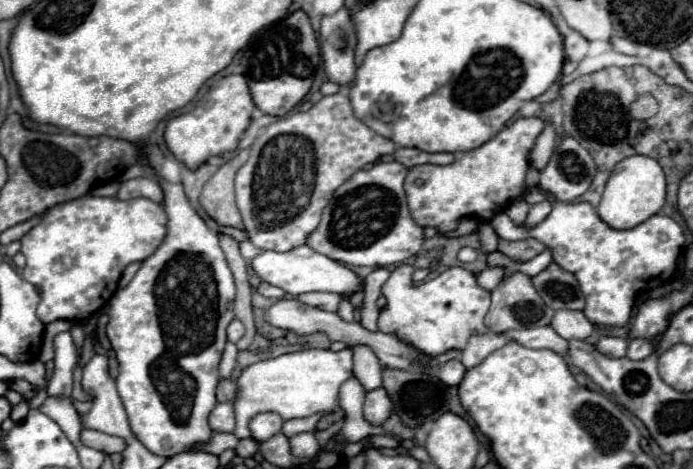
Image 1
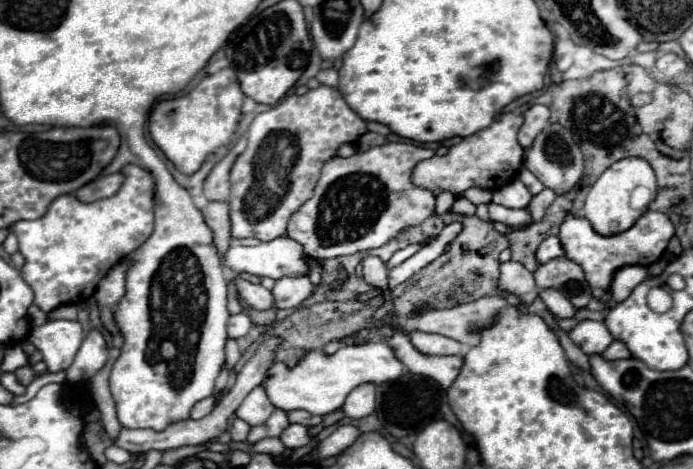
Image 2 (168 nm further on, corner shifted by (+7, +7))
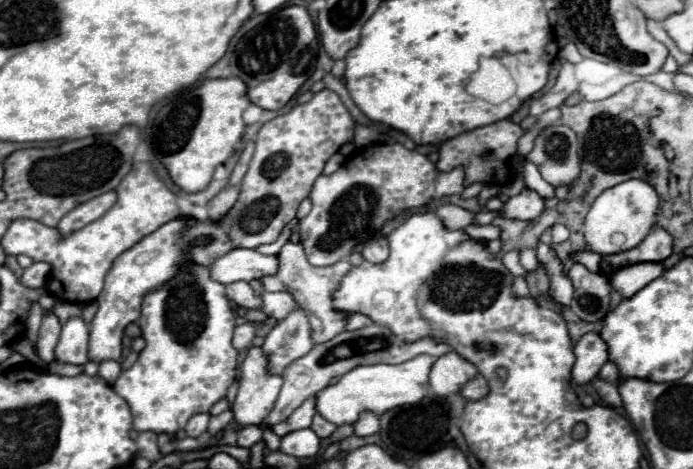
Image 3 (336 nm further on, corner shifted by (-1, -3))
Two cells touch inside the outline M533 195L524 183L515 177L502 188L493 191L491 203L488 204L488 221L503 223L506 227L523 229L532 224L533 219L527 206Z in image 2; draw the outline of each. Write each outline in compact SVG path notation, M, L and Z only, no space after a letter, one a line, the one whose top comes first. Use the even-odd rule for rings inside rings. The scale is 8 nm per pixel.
M515 177L502 188L493 191L491 202L510 209L524 209L527 208L532 197L524 183Z
M489 203L487 208L488 221L503 223L506 227L513 227L514 229L523 229L532 224L533 219L527 208L524 209L510 209L503 205Z

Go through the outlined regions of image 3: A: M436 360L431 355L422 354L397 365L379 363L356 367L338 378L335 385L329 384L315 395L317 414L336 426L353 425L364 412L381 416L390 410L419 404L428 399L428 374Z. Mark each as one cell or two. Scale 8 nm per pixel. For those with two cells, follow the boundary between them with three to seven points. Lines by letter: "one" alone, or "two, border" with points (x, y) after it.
A: one

